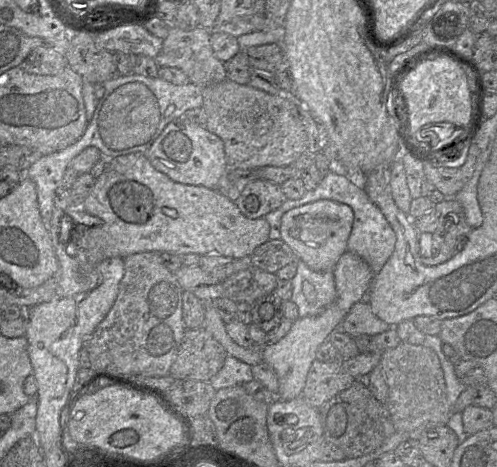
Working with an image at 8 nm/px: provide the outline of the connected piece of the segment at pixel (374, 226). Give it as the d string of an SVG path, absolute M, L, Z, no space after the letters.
M327 172L323 175L316 189L306 191L298 200L287 199L278 209L268 213L264 218L270 225L269 239L281 239L280 225L282 216L289 210L318 200L328 199L349 205L354 212L354 221L351 234L348 239L348 251L363 258L373 273L378 273L393 254L396 244L396 234L385 218L379 207L369 198L362 186L363 177L350 177Z

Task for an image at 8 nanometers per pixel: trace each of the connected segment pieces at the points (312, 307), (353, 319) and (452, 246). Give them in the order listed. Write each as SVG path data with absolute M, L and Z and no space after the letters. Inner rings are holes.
M301 260L297 261L297 272L291 285L291 300L297 305L301 318L320 314L336 299L333 271L314 271ZM304 281L310 282L314 288L307 296L302 291Z
M359 301L350 308L337 329L342 329L350 335L367 334L374 336L385 332L390 327L372 312L367 301Z
M446 198L436 204L429 212L414 221L418 233L421 261L428 266L435 266L450 260L464 246L472 228L468 225L464 209L455 198Z

